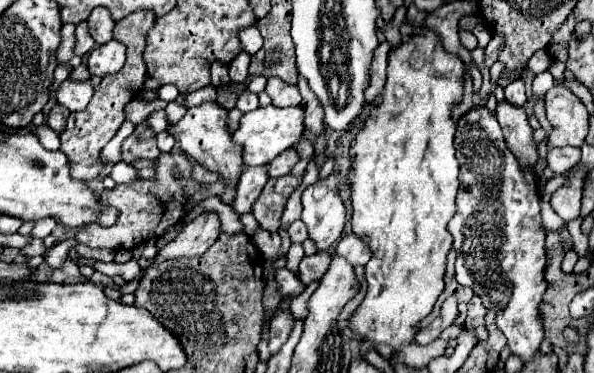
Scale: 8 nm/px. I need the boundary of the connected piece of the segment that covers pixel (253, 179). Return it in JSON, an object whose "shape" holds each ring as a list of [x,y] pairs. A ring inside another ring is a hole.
{"shape":[[[256,166],[256,168],[246,168],[240,176],[240,182],[236,186],[236,198],[232,200],[232,208],[238,214],[250,212],[254,200],[260,196],[262,186],[268,180],[268,172],[264,166]]]}

